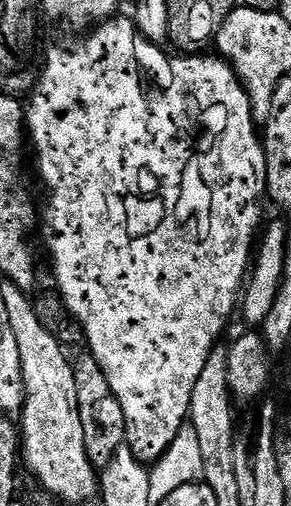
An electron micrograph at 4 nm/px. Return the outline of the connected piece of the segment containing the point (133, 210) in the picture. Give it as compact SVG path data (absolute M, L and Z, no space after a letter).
M114 16L114 17L112 17L112 18L110 18L110 19L108 19L108 20L106 20L106 21L104 21L104 22L102 22L102 23L100 23L100 25L98 25L98 26L97 26L97 27L96 27L96 29L94 29L94 30L93 30L93 31L92 31L92 32L89 32L89 33L93 33L93 32L94 32L94 34L89 34L89 35L87 35L87 36L86 36L86 38L77 38L77 39L75 39L75 40L74 40L74 42L65 42L65 43L63 43L63 44L62 44L62 46L53 46L53 47L51 47L51 48L50 48L50 50L49 50L49 51L47 51L47 52L46 52L46 54L45 54L45 67L43 67L43 68L42 68L42 70L39 70L39 73L38 73L38 74L37 74L37 75L36 75L36 85L35 85L35 86L34 86L34 87L33 87L33 91L32 91L32 93L30 93L30 94L29 94L29 95L28 95L28 98L27 98L27 101L29 101L29 106L28 106L28 102L27 102L27 105L26 105L26 106L25 106L25 107L24 107L24 110L23 110L23 122L24 122L24 125L25 125L25 126L26 126L26 127L27 127L27 138L28 138L28 141L29 141L29 142L30 142L30 143L31 143L31 142L32 142L32 141L33 141L33 150L34 150L34 152L35 152L35 153L37 153L37 170L38 170L38 172L39 172L39 173L41 173L41 182L42 182L42 184L43 184L43 185L45 185L45 186L46 186L46 188L47 188L47 189L49 189L49 211L47 211L47 212L46 212L46 214L45 214L45 246L46 246L46 248L47 248L47 249L49 249L49 254L50 254L50 256L51 256L51 257L53 257L53 274L54 274L54 276L55 276L55 277L57 277L57 287L55 287L55 290L56 290L56 293L57 293L57 294L58 294L58 295L59 295L59 297L60 297L60 299L61 299L61 301L62 301L62 302L64 302L64 304L65 304L65 306L66 306L66 308L67 308L67 309L68 309L68 310L69 310L69 314L70 314L70 315L71 315L71 316L72 316L72 317L73 317L73 318L74 318L74 320L75 320L75 321L77 321L77 323L78 323L78 324L80 324L80 325L81 325L81 328L82 328L82 330L84 330L84 331L85 331L85 341L84 341L84 345L85 345L85 346L86 346L86 347L87 347L87 350L88 350L88 353L90 353L90 354L92 354L92 355L93 355L93 357L94 357L94 358L95 358L95 360L96 360L96 361L97 361L97 362L98 362L98 364L99 364L99 368L101 368L101 369L102 369L102 372L103 372L103 373L105 373L105 374L106 374L106 378L107 378L107 383L109 383L109 384L110 384L110 390L111 390L111 392L112 392L112 393L113 393L113 394L114 394L114 396L115 396L115 397L117 397L117 398L118 398L118 402L119 402L119 404L120 404L120 405L121 405L121 406L122 406L122 408L123 408L123 414L124 414L124 415L125 415L125 417L126 417L126 436L125 436L125 441L126 441L126 443L128 443L128 445L129 445L129 448L130 448L130 450L131 450L131 452L132 452L132 453L133 453L133 454L134 454L134 456L135 456L135 457L136 457L136 458L137 458L137 460L138 460L138 461L140 461L140 462L141 462L141 463L144 463L144 464L152 464L152 463L155 463L155 462L158 462L158 461L159 461L159 459L161 459L161 457L162 457L162 456L163 456L163 452L165 452L165 451L166 451L166 450L167 450L167 448L169 448L169 447L170 447L170 446L171 446L171 440L175 440L175 436L176 436L176 435L177 435L177 434L178 434L178 432L179 432L179 431L181 431L181 427L182 427L182 426L184 426L184 425L186 425L186 422L187 422L187 419L188 419L188 416L189 416L189 405L190 405L190 404L191 404L191 392L195 392L195 380L199 380L199 372L203 372L203 364L205 364L205 363L206 363L206 362L207 362L207 360L208 360L208 359L209 359L209 354L210 354L210 353L211 353L211 351L212 351L212 350L214 350L214 348L215 348L215 343L216 343L216 342L213 342L213 341L215 341L215 340L216 340L216 338L217 338L217 337L219 337L219 336L220 336L220 334L221 334L221 333L223 333L223 332L224 332L224 330L225 330L225 325L227 325L227 324L228 324L228 322L229 322L229 317L231 317L231 316L232 316L232 314L235 314L235 311L236 311L236 310L237 310L237 309L238 309L238 306L239 306L239 295L240 295L240 294L241 294L241 293L242 293L242 290L243 290L243 283L244 283L244 282L245 282L245 281L246 281L246 278L247 278L247 271L248 271L248 270L249 270L249 269L250 269L250 266L251 266L251 255L252 255L252 254L253 254L253 253L254 253L254 250L255 250L255 239L256 239L256 238L257 238L257 237L258 237L258 234L259 234L259 227L260 227L260 226L261 226L261 225L262 225L262 222L261 222L261 198L262 198L262 202L263 202L263 195L264 195L264 194L265 194L265 193L266 193L266 189L265 189L265 148L264 148L264 145L263 145L263 142L262 142L262 139L261 139L261 138L260 138L260 137L259 137L259 126L258 126L258 123L256 123L256 122L254 122L254 121L253 121L253 109L252 109L252 108L251 108L251 104L250 104L250 103L249 103L249 97L248 97L248 96L247 96L247 92L246 92L246 91L245 91L245 88L244 88L244 86L242 86L242 85L241 85L241 82L240 82L240 80L238 80L238 79L237 79L237 74L236 74L236 73L235 73L235 72L234 72L234 70L233 70L233 68L232 68L232 66L230 66L230 65L229 65L229 63L228 63L228 62L226 62L226 61L225 61L225 59L224 59L224 58L222 58L222 57L220 57L220 56L212 56L212 57L213 57L213 58L193 58L193 57L197 57L197 56L177 56L177 57L181 57L181 58L177 58L177 59L175 59L175 60L174 60L174 62L173 62L173 63L169 63L169 58L168 58L168 56L167 56L167 55L165 55L165 54L164 54L164 52L163 52L163 51L161 51L161 50L164 50L164 49L162 49L162 47L161 47L161 46L160 46L160 45L158 45L158 43L156 43L156 42L149 42L149 41L148 41L148 40L146 40L146 38L145 38L145 37L144 37L144 36L143 36L143 35L142 35L142 34L141 34L141 32L140 32L140 30L138 30L138 29L137 29L137 27L136 27L136 25L135 25L135 22L134 22L134 19L133 19L133 18L132 18L132 17L129 17L129 18L121 18L121 17L122 17L122 16Z

